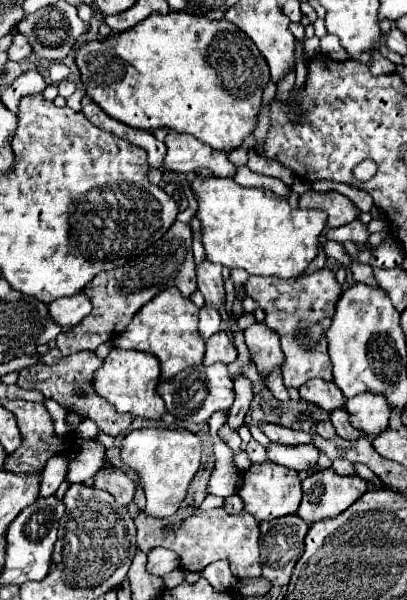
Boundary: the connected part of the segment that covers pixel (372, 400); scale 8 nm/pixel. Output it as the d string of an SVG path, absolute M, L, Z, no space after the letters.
M357 394L347 400L345 410L349 412L349 422L369 438L387 428L391 414L389 404L381 398L381 394Z

